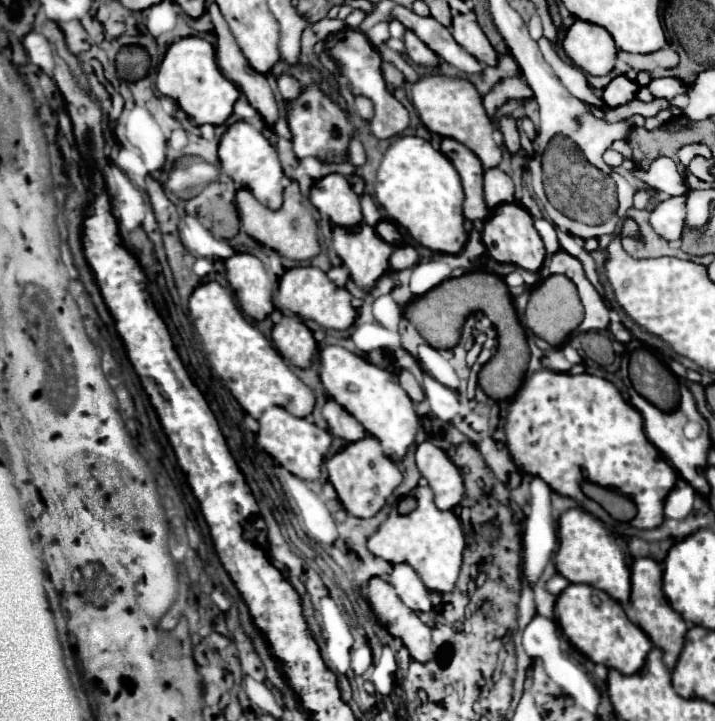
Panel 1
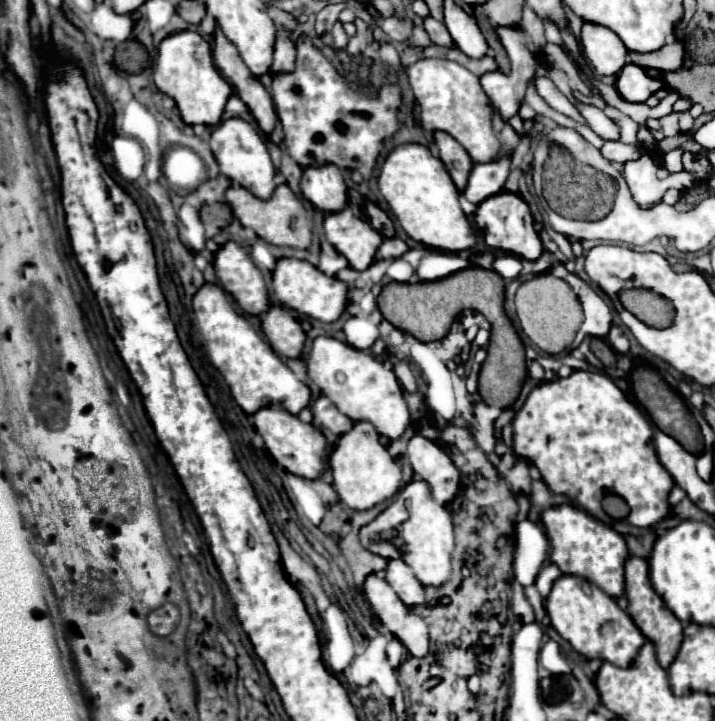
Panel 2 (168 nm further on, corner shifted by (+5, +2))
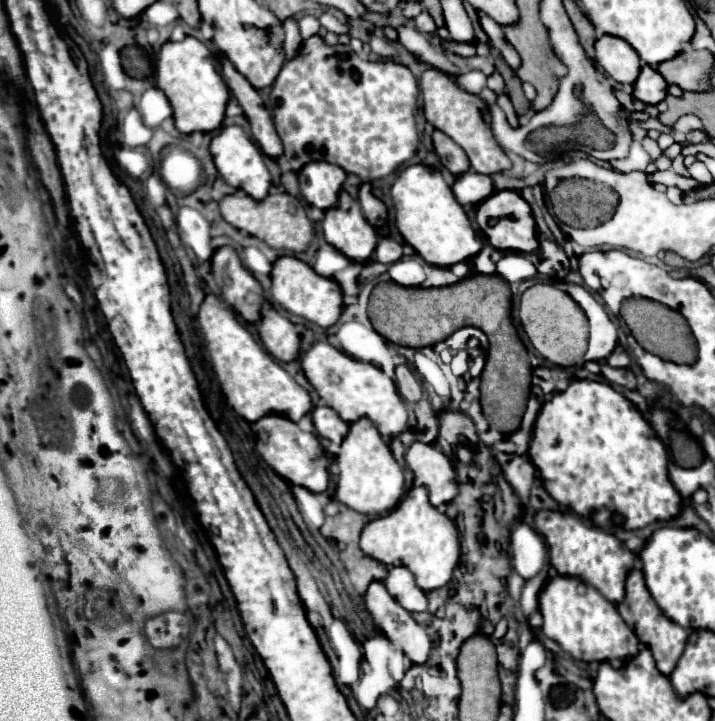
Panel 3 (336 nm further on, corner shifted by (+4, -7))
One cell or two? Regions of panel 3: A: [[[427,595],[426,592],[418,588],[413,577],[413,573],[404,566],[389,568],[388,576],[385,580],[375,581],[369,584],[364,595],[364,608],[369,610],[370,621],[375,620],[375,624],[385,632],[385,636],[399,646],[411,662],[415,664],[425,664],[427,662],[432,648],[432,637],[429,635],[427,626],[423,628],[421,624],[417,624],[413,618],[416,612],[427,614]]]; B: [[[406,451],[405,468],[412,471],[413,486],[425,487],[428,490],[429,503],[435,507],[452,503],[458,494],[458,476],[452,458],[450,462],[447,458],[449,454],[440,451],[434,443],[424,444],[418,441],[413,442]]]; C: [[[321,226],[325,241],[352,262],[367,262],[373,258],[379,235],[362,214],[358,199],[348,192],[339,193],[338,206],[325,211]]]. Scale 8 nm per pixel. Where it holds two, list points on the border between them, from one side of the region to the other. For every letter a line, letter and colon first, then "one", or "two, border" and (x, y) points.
A: two, border (382, 580), (386, 590), (413, 615)
B: one
C: one

